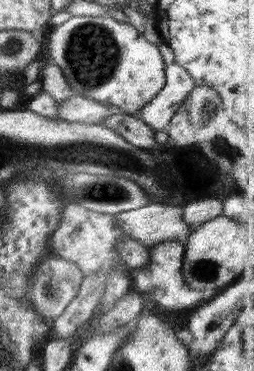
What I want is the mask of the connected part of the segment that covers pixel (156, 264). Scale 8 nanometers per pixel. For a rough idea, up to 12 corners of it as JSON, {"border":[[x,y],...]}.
{"border":[[184,241],[149,248],[144,268],[129,270],[137,293],[167,309],[203,304],[209,294],[182,275]]}

